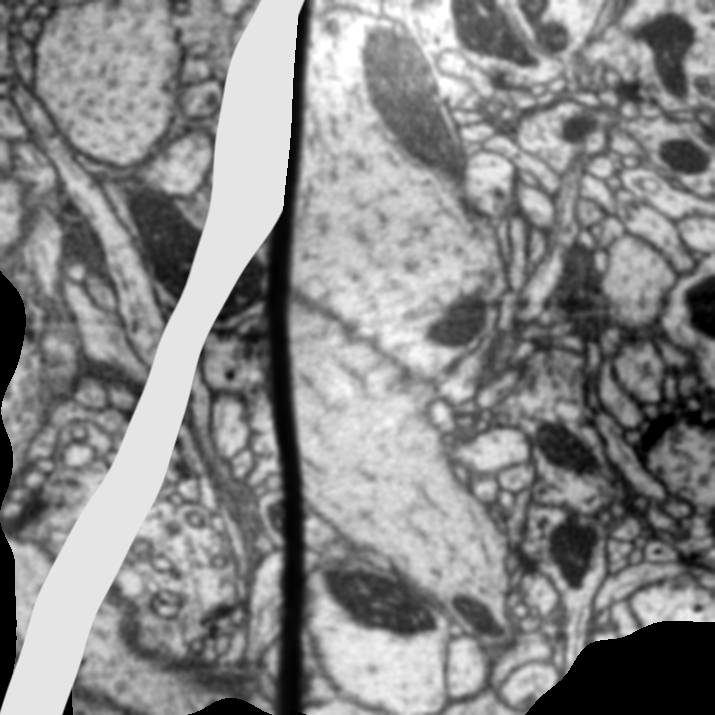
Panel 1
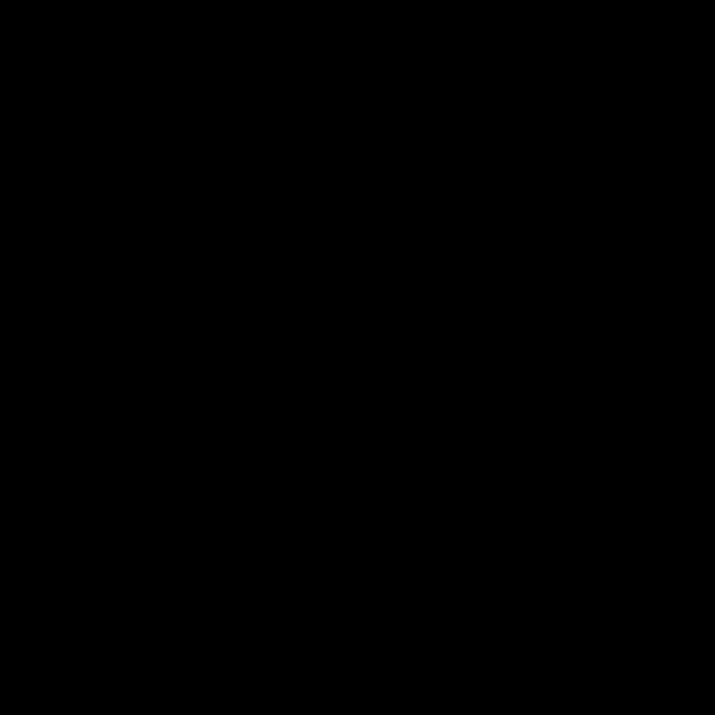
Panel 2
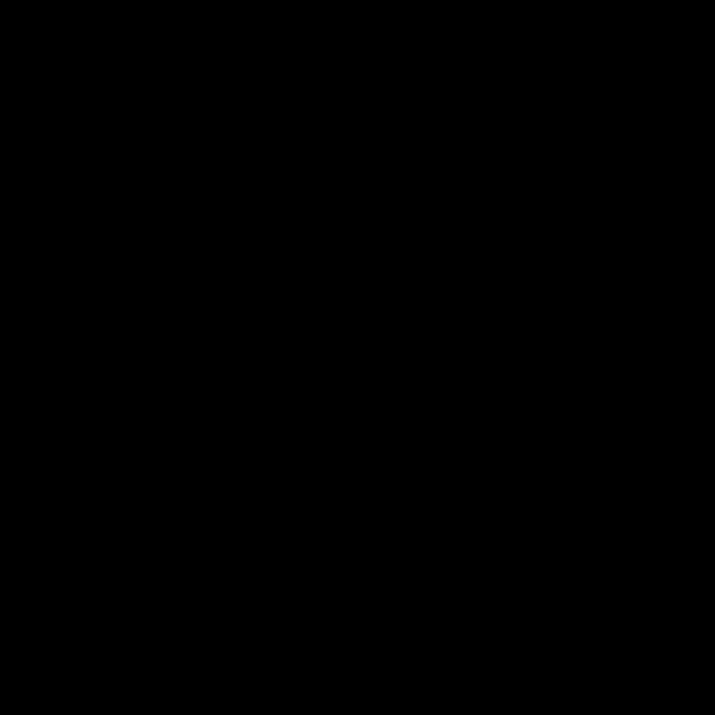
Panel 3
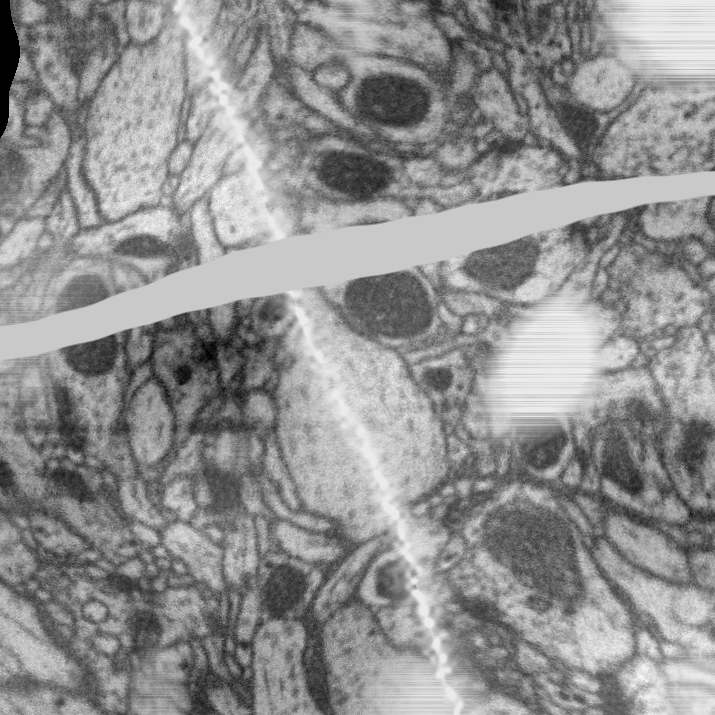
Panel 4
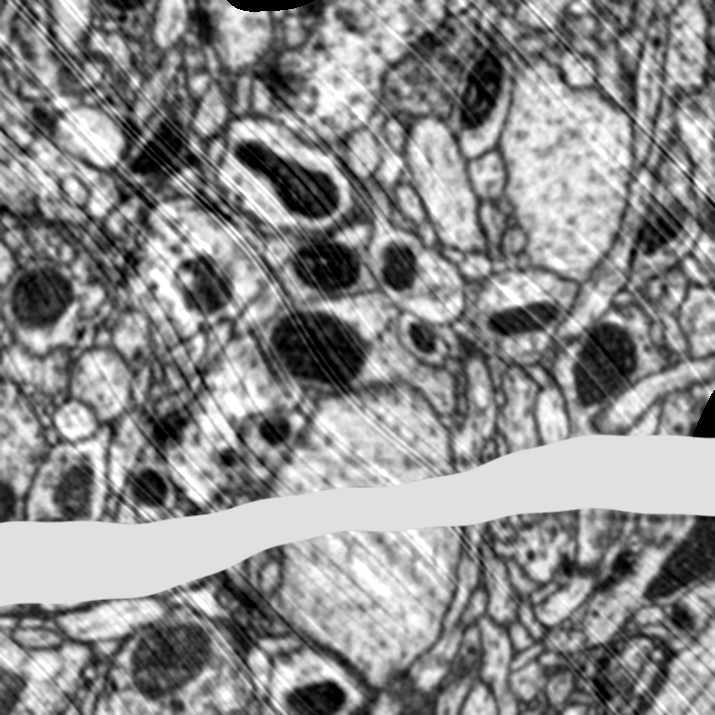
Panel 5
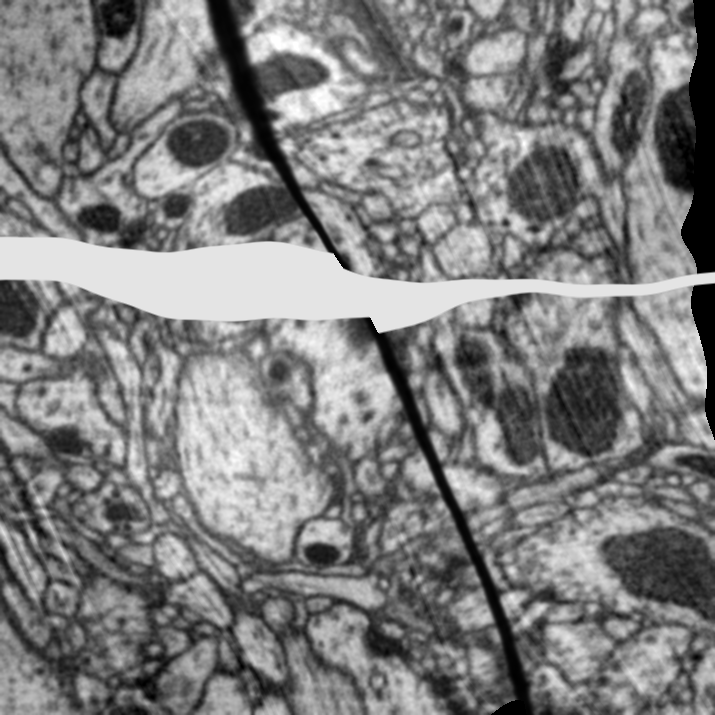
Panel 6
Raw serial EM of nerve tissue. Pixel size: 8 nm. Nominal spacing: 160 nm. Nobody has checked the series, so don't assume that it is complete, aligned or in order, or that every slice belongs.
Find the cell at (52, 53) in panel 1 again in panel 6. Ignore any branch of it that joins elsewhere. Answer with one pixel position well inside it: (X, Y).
(34, 40)

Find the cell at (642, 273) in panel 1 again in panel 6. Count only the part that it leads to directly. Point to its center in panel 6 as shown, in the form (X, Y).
(465, 254)

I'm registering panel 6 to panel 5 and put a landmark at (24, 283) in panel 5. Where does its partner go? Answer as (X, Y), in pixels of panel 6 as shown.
(561, 163)

